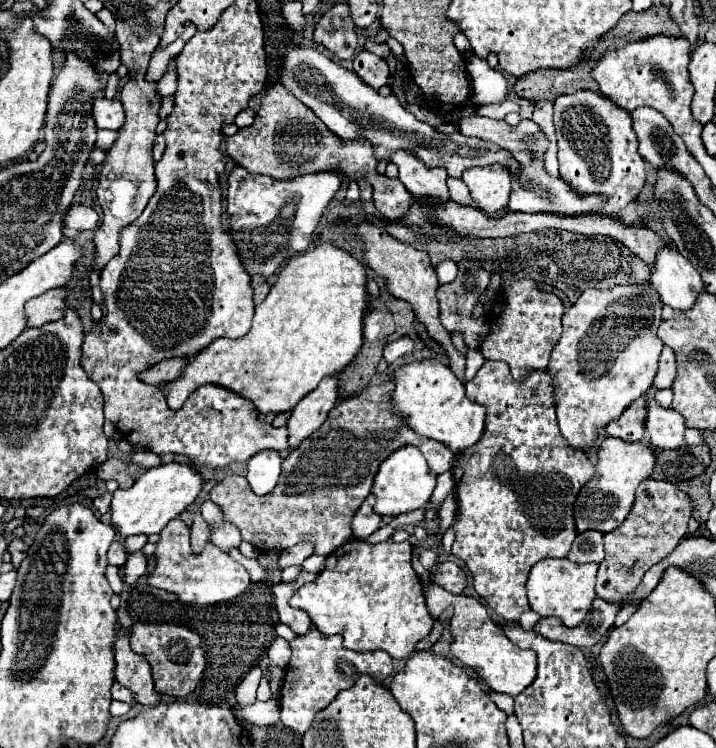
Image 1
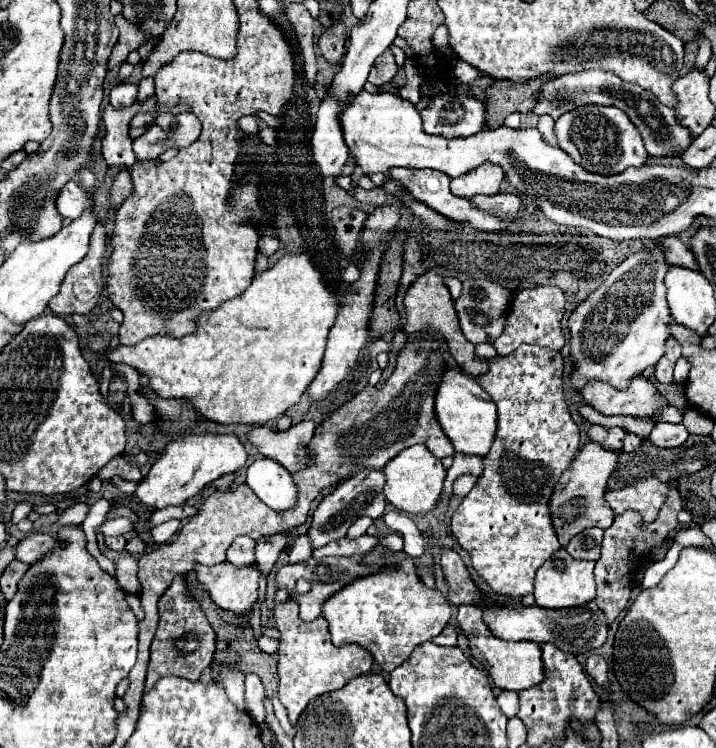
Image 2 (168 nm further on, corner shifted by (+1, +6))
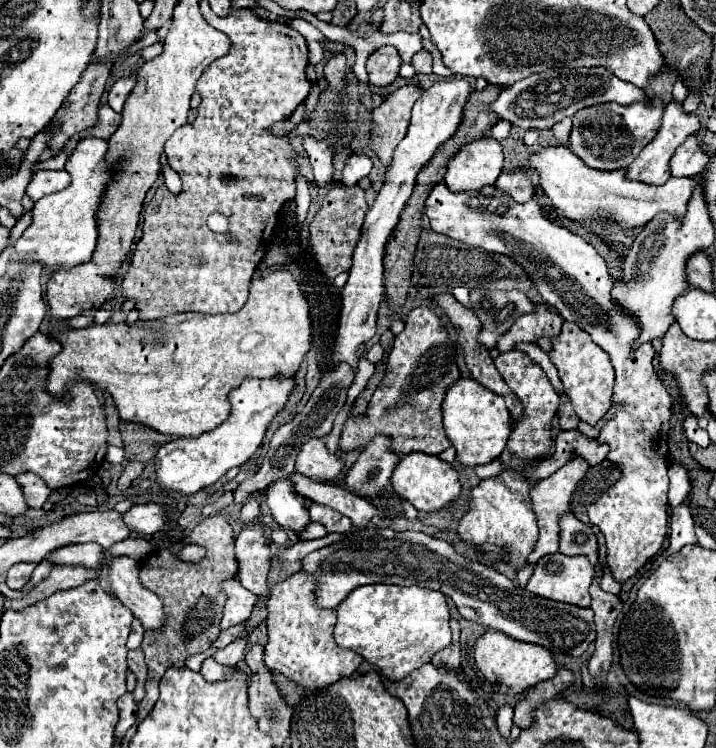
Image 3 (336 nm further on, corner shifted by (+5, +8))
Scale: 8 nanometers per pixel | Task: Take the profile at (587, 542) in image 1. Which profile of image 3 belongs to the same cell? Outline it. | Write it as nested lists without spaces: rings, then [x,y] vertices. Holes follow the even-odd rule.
[[[574,515],[560,517],[560,549],[562,555],[586,555],[592,565],[598,561],[598,543],[594,531]]]

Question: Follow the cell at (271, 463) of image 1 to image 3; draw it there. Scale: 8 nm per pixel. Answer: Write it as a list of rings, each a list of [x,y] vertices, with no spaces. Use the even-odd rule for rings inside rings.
[[[280,479],[266,489],[266,503],[282,529],[290,529],[300,537],[302,531],[308,527],[310,517],[304,499],[294,493],[288,479]]]

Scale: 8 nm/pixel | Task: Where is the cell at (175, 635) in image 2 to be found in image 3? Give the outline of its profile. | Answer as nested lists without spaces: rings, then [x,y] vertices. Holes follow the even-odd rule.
[[[212,515],[202,519],[188,537],[184,537],[180,543],[168,547],[168,549],[154,549],[146,561],[140,567],[140,583],[150,589],[152,593],[156,593],[164,605],[166,611],[166,625],[160,631],[146,631],[144,633],[144,641],[142,641],[142,651],[146,657],[146,665],[148,665],[148,681],[146,681],[146,695],[144,699],[138,703],[138,715],[136,715],[136,723],[132,725],[132,731],[136,731],[136,725],[152,711],[156,697],[158,697],[158,681],[162,679],[164,671],[170,667],[184,667],[184,659],[194,655],[194,653],[202,653],[206,651],[214,639],[220,635],[220,617],[222,617],[222,607],[224,607],[224,591],[220,589],[222,581],[226,579],[234,579],[236,577],[236,553],[234,553],[234,531],[230,527],[230,523],[222,517],[222,515]],[[188,543],[196,543],[200,547],[206,549],[206,555],[198,561],[198,563],[186,563],[178,557],[180,549]]]

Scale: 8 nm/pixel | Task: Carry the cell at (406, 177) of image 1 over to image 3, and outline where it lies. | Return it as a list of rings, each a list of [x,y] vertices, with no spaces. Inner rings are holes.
[[[438,183],[428,195],[424,209],[432,231],[488,253],[512,257],[528,273],[542,303],[556,309],[566,321],[588,331],[592,341],[610,355],[616,371],[612,405],[622,405],[622,409],[602,425],[596,441],[610,447],[606,459],[620,467],[622,477],[588,507],[588,519],[604,533],[606,563],[612,577],[624,583],[660,551],[668,531],[668,433],[674,401],[654,369],[652,361],[656,351],[652,343],[632,349],[640,327],[636,319],[614,301],[614,279],[606,261],[590,243],[566,227],[548,221],[534,199],[516,203],[508,193],[500,193],[494,187],[490,187],[490,195],[480,197],[474,207],[470,205],[472,197],[480,197],[480,193],[452,193],[444,183]]]

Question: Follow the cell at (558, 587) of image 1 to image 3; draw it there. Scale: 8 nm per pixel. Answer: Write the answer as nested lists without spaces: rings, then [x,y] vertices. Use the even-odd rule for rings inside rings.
[[[554,553],[554,555],[546,555],[542,557],[536,567],[532,577],[526,583],[526,589],[532,591],[534,595],[540,595],[544,599],[552,599],[552,601],[562,601],[562,603],[572,603],[578,607],[590,607],[590,585],[592,585],[592,577],[594,577],[594,567],[590,565],[590,561],[582,555],[578,557],[566,557],[562,553]]]

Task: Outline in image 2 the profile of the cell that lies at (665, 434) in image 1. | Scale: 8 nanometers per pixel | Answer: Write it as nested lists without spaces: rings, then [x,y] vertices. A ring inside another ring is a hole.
[[[646,377],[632,379],[630,387],[618,391],[608,383],[592,381],[582,391],[584,401],[604,415],[624,415],[634,419],[654,419],[666,407],[668,399],[656,389],[656,385]]]

